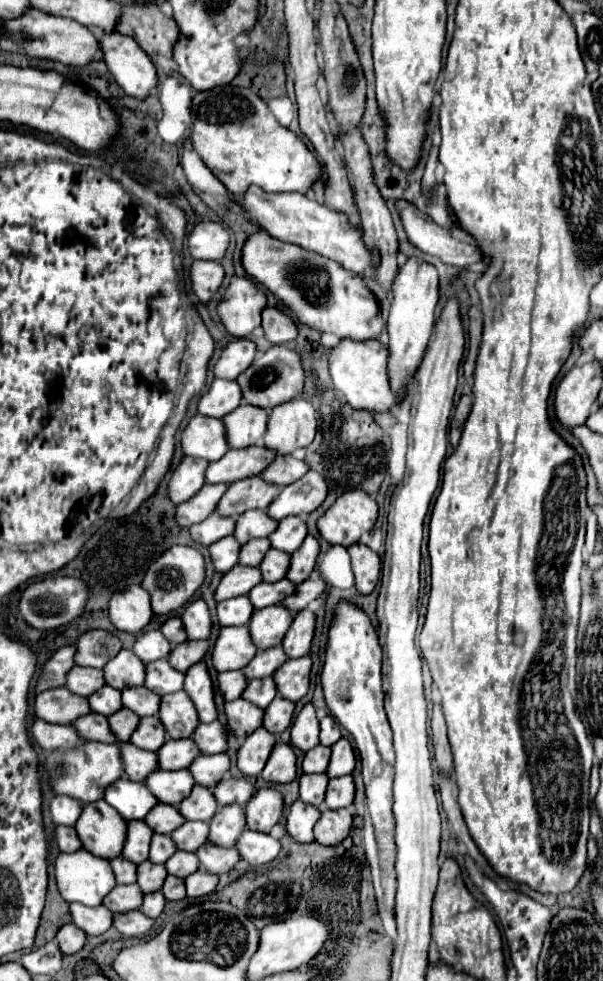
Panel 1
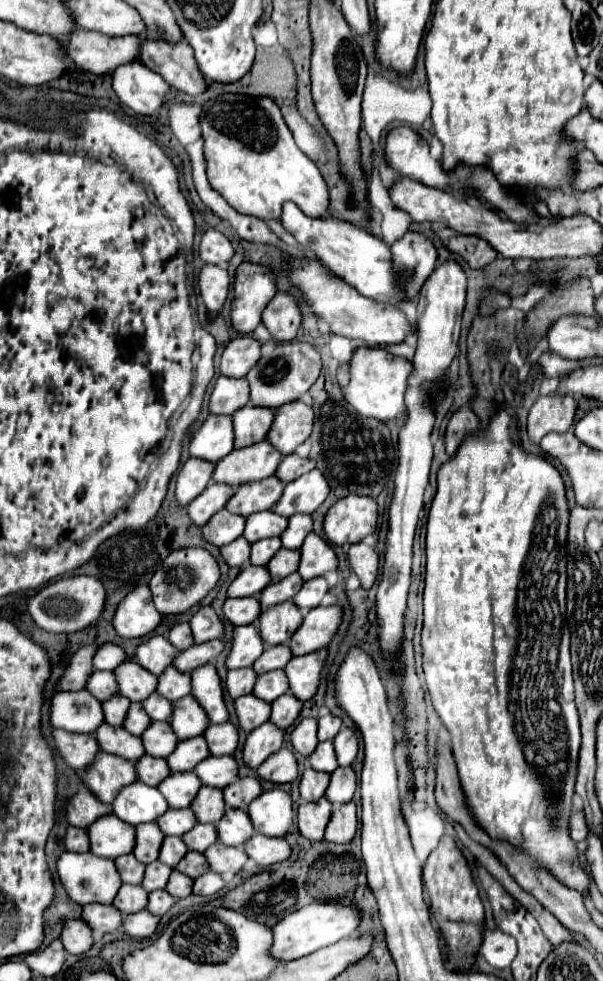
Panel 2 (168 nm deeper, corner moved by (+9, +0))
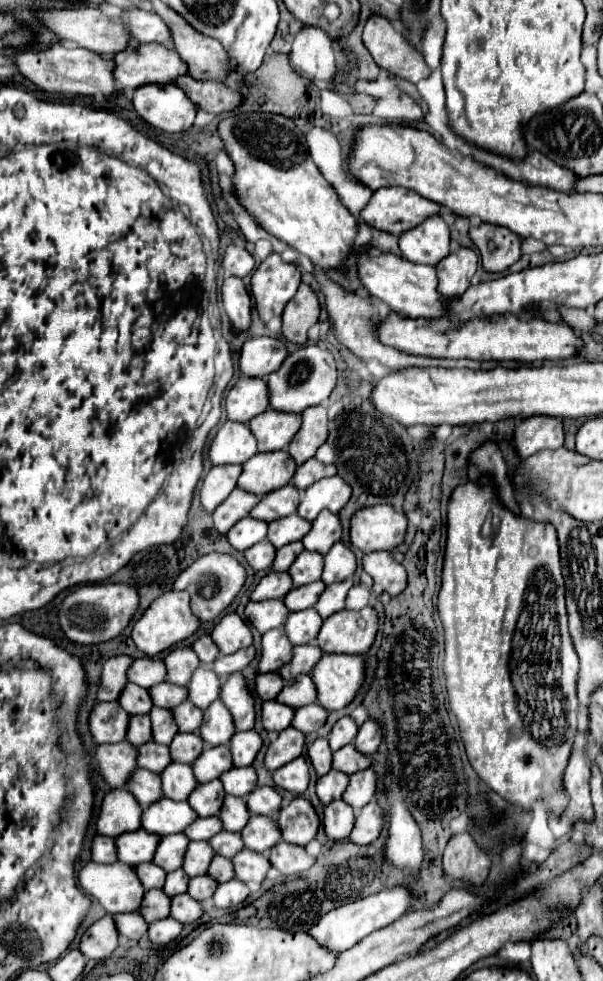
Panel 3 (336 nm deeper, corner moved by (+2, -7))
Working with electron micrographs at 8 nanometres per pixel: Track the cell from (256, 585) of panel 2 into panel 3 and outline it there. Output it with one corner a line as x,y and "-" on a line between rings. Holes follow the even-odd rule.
288,571
284,573
268,573
260,579
256,589
252,591
252,601
268,601
268,599
284,599
292,589
292,577

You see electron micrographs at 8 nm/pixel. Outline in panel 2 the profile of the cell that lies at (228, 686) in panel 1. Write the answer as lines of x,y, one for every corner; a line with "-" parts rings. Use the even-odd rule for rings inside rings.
251,668
229,670
227,672
227,680
225,680
225,686
227,686
229,696
235,700
235,698
239,698
243,694
251,694
253,684
255,684
255,678
257,678
257,674

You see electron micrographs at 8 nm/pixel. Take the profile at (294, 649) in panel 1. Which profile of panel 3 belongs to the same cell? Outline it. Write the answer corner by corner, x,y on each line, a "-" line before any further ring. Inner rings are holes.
374,607
360,611
338,611
324,619
318,645
324,653
368,653
378,633
378,613

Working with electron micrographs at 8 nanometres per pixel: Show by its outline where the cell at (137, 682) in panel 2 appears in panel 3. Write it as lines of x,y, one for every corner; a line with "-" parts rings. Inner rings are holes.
164,681
160,685
154,685
150,689
150,695
152,695
154,705
168,707
168,709
172,709
174,705
180,705
182,701
186,701
186,693
188,693
186,687
180,687
180,685
168,683
168,681

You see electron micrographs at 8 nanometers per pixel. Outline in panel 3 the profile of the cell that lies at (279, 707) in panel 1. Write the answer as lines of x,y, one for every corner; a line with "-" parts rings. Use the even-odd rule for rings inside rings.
312,703
296,709
292,727
302,733
312,733
312,731
318,731
326,723
326,719
328,719
328,711
322,709
322,705

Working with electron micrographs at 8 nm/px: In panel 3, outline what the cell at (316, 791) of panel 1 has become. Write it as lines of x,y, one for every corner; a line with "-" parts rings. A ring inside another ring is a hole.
334,769
328,775
320,777
320,781
316,783
316,793
318,793
320,801
324,805
328,805
330,801
340,799
344,795
344,791
346,791
348,781
350,781
350,775
342,773
342,771
334,771

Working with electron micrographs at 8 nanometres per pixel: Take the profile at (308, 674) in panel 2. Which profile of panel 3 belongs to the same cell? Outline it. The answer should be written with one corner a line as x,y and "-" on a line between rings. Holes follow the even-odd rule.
324,653
312,671
312,679
318,689
318,703
324,709
344,709
364,685
366,659
362,655

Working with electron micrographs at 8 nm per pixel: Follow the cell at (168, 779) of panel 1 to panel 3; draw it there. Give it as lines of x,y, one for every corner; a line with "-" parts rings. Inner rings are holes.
214,779
210,783
198,785
188,803
194,807
198,817
212,817
218,815
218,809
222,809
222,797
226,797
226,791
222,789
222,781

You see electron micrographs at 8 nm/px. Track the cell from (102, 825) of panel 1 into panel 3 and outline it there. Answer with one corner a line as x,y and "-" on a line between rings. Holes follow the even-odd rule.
146,829
122,833
120,837
116,837
118,859
128,865
140,865
144,861
152,861
158,841
160,837
154,833
146,833

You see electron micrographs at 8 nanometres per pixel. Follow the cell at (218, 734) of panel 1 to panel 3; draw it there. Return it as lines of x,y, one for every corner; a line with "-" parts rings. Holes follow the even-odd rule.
244,731
244,733
236,733
230,741
230,749
232,749
232,757
234,757
234,765
242,767
242,765
252,765
258,751
262,749
264,739
260,733
256,731

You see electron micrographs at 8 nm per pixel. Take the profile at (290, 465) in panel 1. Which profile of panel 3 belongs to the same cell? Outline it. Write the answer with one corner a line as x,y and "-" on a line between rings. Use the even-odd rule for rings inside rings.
308,459
306,463
302,463
298,469
296,469
296,475
292,477
292,485
298,487
300,491
308,489
312,483
324,479
324,477
330,477
330,475
336,475
336,467
334,465
324,465
316,459

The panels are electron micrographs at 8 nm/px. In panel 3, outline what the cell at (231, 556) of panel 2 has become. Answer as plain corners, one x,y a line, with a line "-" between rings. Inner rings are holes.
260,541
256,545
252,545
250,549
244,551
246,555
246,561
252,569
256,571
264,571
268,567
272,567
272,561
274,561
274,553
276,553
276,547
270,545
270,541

